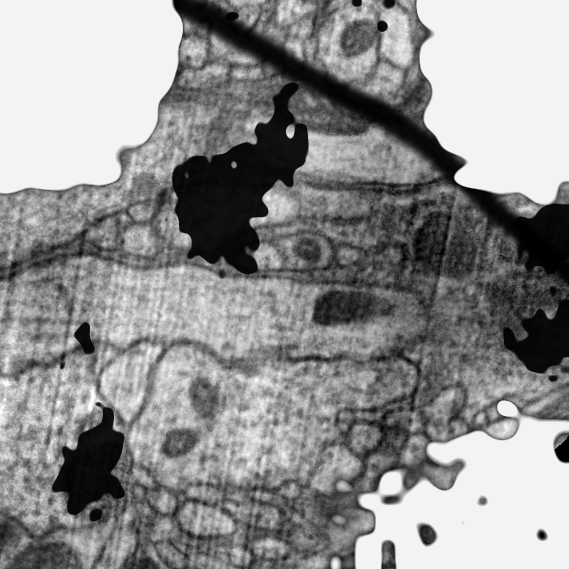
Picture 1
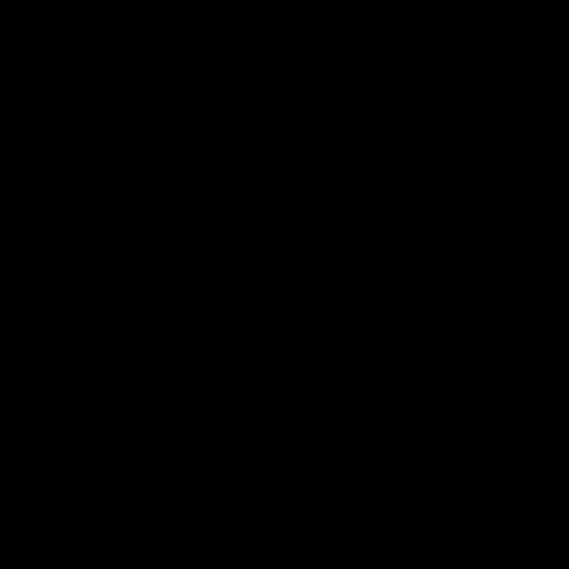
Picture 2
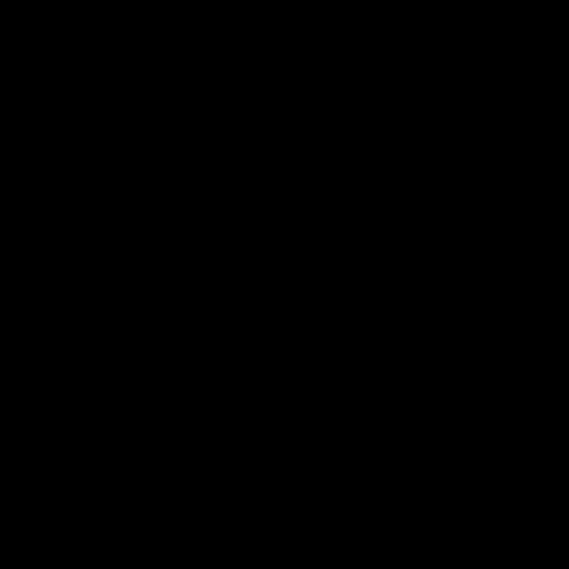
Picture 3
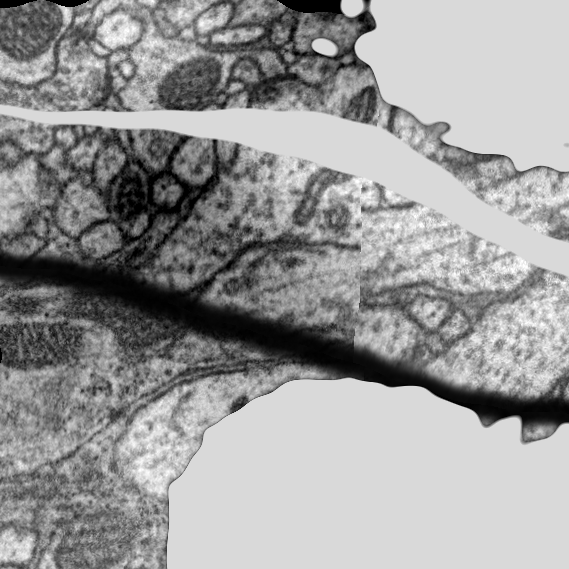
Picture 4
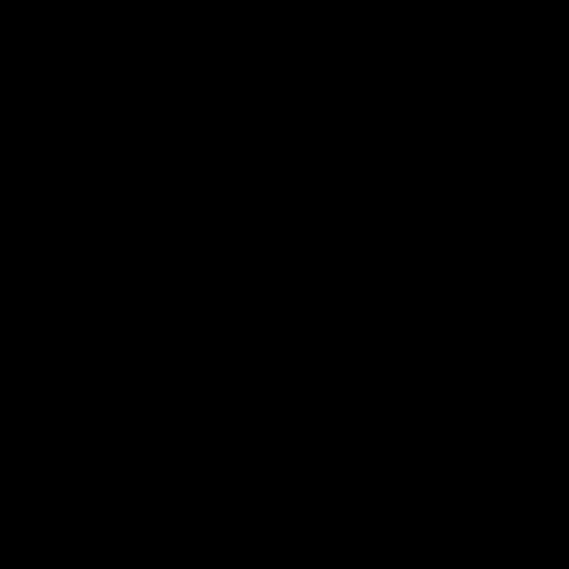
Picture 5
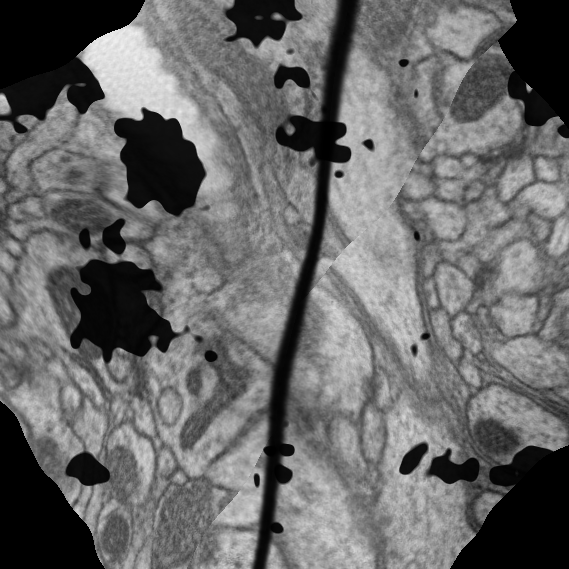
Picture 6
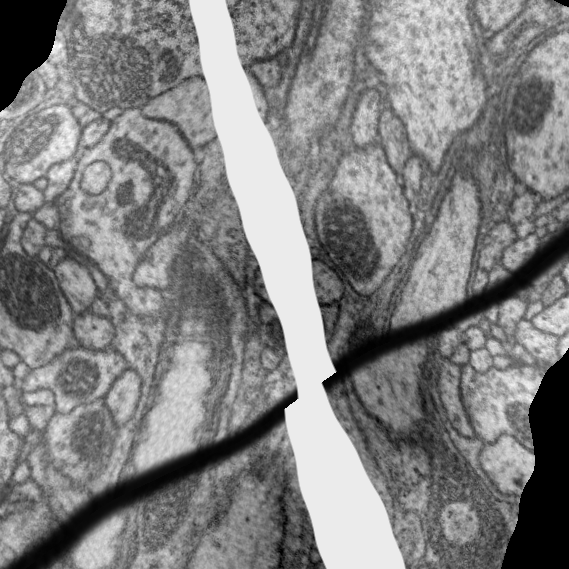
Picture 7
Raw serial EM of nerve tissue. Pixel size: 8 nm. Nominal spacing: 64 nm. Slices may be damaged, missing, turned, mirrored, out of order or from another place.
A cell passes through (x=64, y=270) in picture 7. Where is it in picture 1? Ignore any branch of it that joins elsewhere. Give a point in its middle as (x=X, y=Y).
(x=340, y=467)

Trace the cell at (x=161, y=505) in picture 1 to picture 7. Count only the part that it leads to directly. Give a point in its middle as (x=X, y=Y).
(x=93, y=133)

